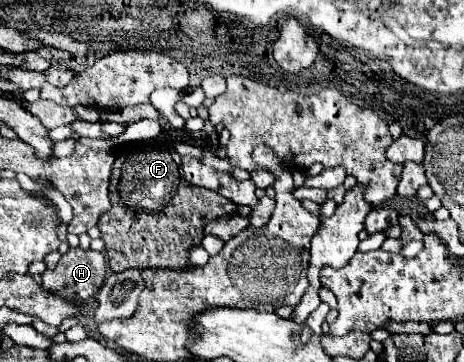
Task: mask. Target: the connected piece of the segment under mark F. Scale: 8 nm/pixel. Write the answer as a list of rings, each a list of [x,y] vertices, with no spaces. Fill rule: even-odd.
[[[120,147],[110,177],[110,203],[112,207],[102,213],[98,229],[114,273],[146,267],[184,269],[188,265],[188,249],[200,245],[204,237],[204,225],[220,215],[236,213],[236,205],[226,197],[188,185],[180,173],[180,155],[166,147]]]

